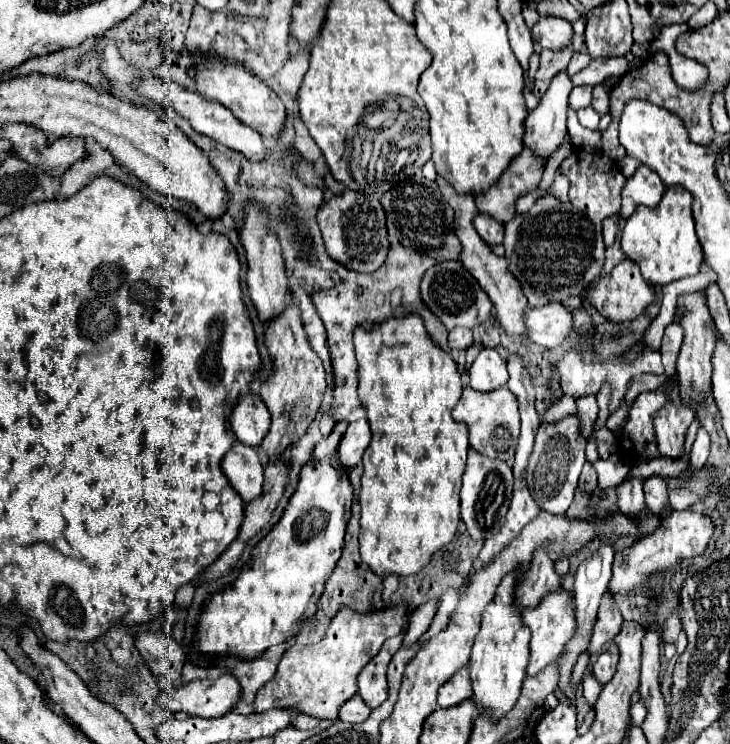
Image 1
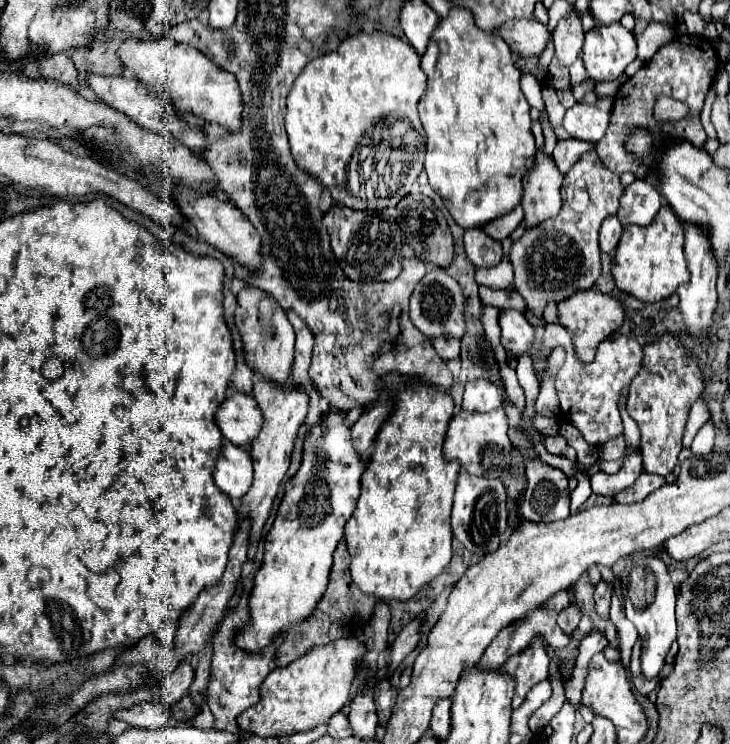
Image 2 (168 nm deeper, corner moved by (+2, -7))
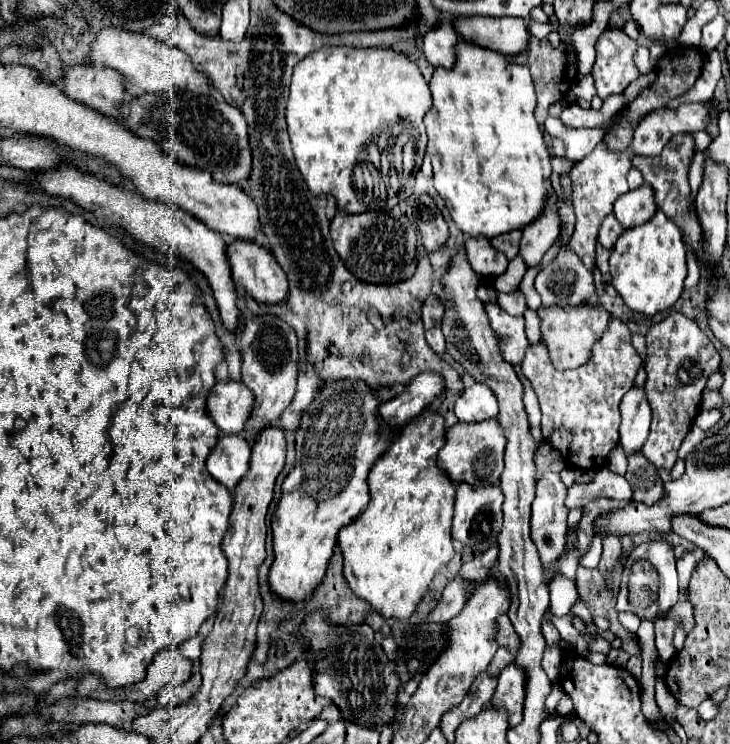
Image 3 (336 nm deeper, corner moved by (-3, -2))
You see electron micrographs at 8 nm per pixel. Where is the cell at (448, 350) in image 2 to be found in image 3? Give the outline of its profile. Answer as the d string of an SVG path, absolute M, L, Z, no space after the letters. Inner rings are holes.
M440 329L426 331L426 341L428 341L428 345L430 345L438 355L444 355L444 353L446 353L446 339L444 339L444 335L442 335Z

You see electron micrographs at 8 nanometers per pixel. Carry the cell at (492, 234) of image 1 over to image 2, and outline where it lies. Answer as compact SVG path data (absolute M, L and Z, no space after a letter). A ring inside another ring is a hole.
M481 228L465 230L465 254L477 268L491 268L503 260L501 244L491 240Z

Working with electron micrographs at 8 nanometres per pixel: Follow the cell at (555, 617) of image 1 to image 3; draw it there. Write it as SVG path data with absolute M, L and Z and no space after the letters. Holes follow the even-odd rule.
M510 663L502 669L498 677L498 687L492 697L494 705L504 705L508 709L510 727L522 721L524 699L526 699L526 669Z

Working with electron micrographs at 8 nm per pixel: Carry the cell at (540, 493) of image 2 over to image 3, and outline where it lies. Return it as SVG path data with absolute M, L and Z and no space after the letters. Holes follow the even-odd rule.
M546 471L536 483L536 499L532 503L532 541L537 547L544 567L554 561L564 550L566 531L568 531L568 507L566 507L566 491L568 487L562 483L558 473Z

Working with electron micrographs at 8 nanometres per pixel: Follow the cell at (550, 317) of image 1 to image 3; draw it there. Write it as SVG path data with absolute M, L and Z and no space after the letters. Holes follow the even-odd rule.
M490 301L486 303L486 311L488 311L488 319L492 323L492 329L498 333L500 337L500 349L502 355L508 363L522 363L524 353L528 349L528 337L524 333L524 317L512 317L508 315L498 303Z

